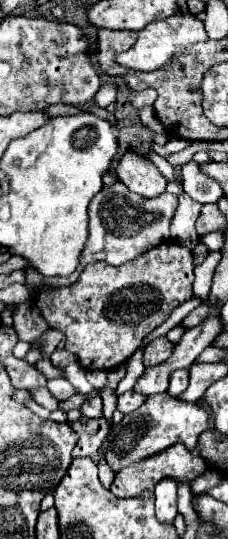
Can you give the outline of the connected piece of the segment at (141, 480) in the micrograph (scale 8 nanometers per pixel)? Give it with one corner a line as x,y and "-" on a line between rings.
171,445
169,449
157,453
157,455
149,457
149,459
145,459
141,463
129,465
123,471
119,471
115,475
113,485
111,485
111,493
117,495
117,497
139,497
145,491
153,491
157,481
161,481
165,477
169,477
169,479
173,479
177,483
183,483
183,481
191,483
195,477
203,475
205,469
207,469
207,465
197,453
191,453
189,449
185,449
185,445

